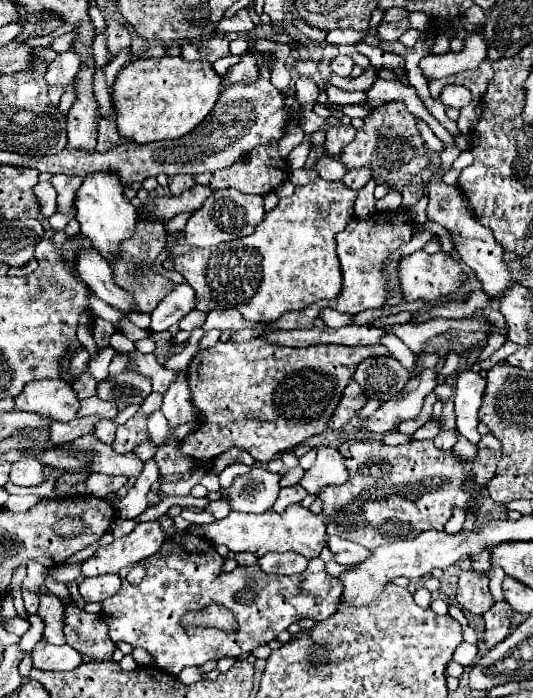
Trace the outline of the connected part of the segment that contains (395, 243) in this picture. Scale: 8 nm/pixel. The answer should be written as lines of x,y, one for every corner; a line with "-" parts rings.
375,212
371,218
353,220
349,226
337,234
337,256
341,260
343,272
343,290
341,298
333,298
333,302
323,302
327,308
347,314
359,314
367,308
379,308
387,300
387,280
381,274
381,262
395,252
401,244
409,242
415,230
415,222
407,212

